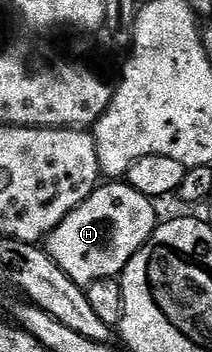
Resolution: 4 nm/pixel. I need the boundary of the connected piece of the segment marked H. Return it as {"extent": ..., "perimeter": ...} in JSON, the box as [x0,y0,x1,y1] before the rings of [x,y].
{"extent":[47,181,159,288],"perimeter":[[[106,181],[56,226],[47,239],[49,254],[82,288],[95,280],[117,278],[127,268],[131,256],[147,244],[157,229],[159,217],[153,206],[156,206],[154,199],[143,196],[143,192],[135,192],[128,181]]]}

